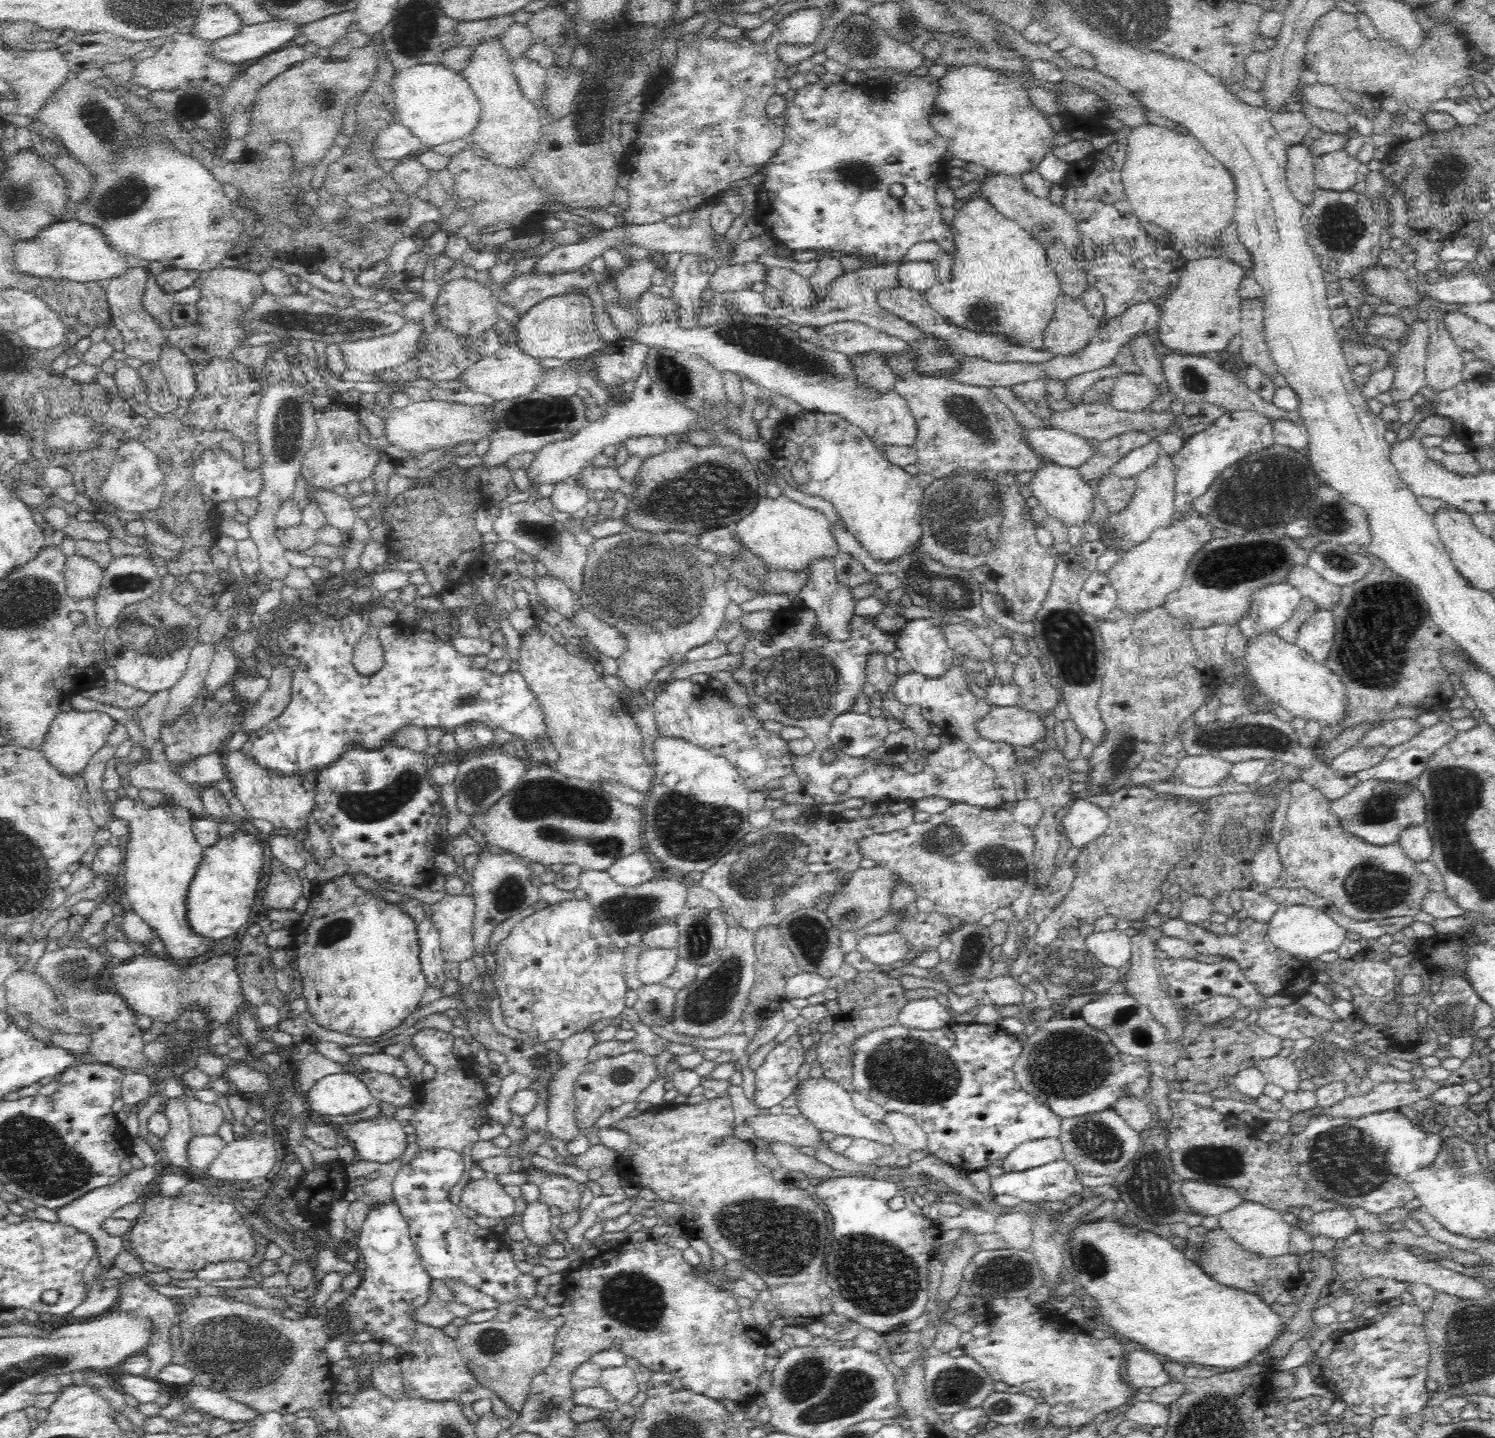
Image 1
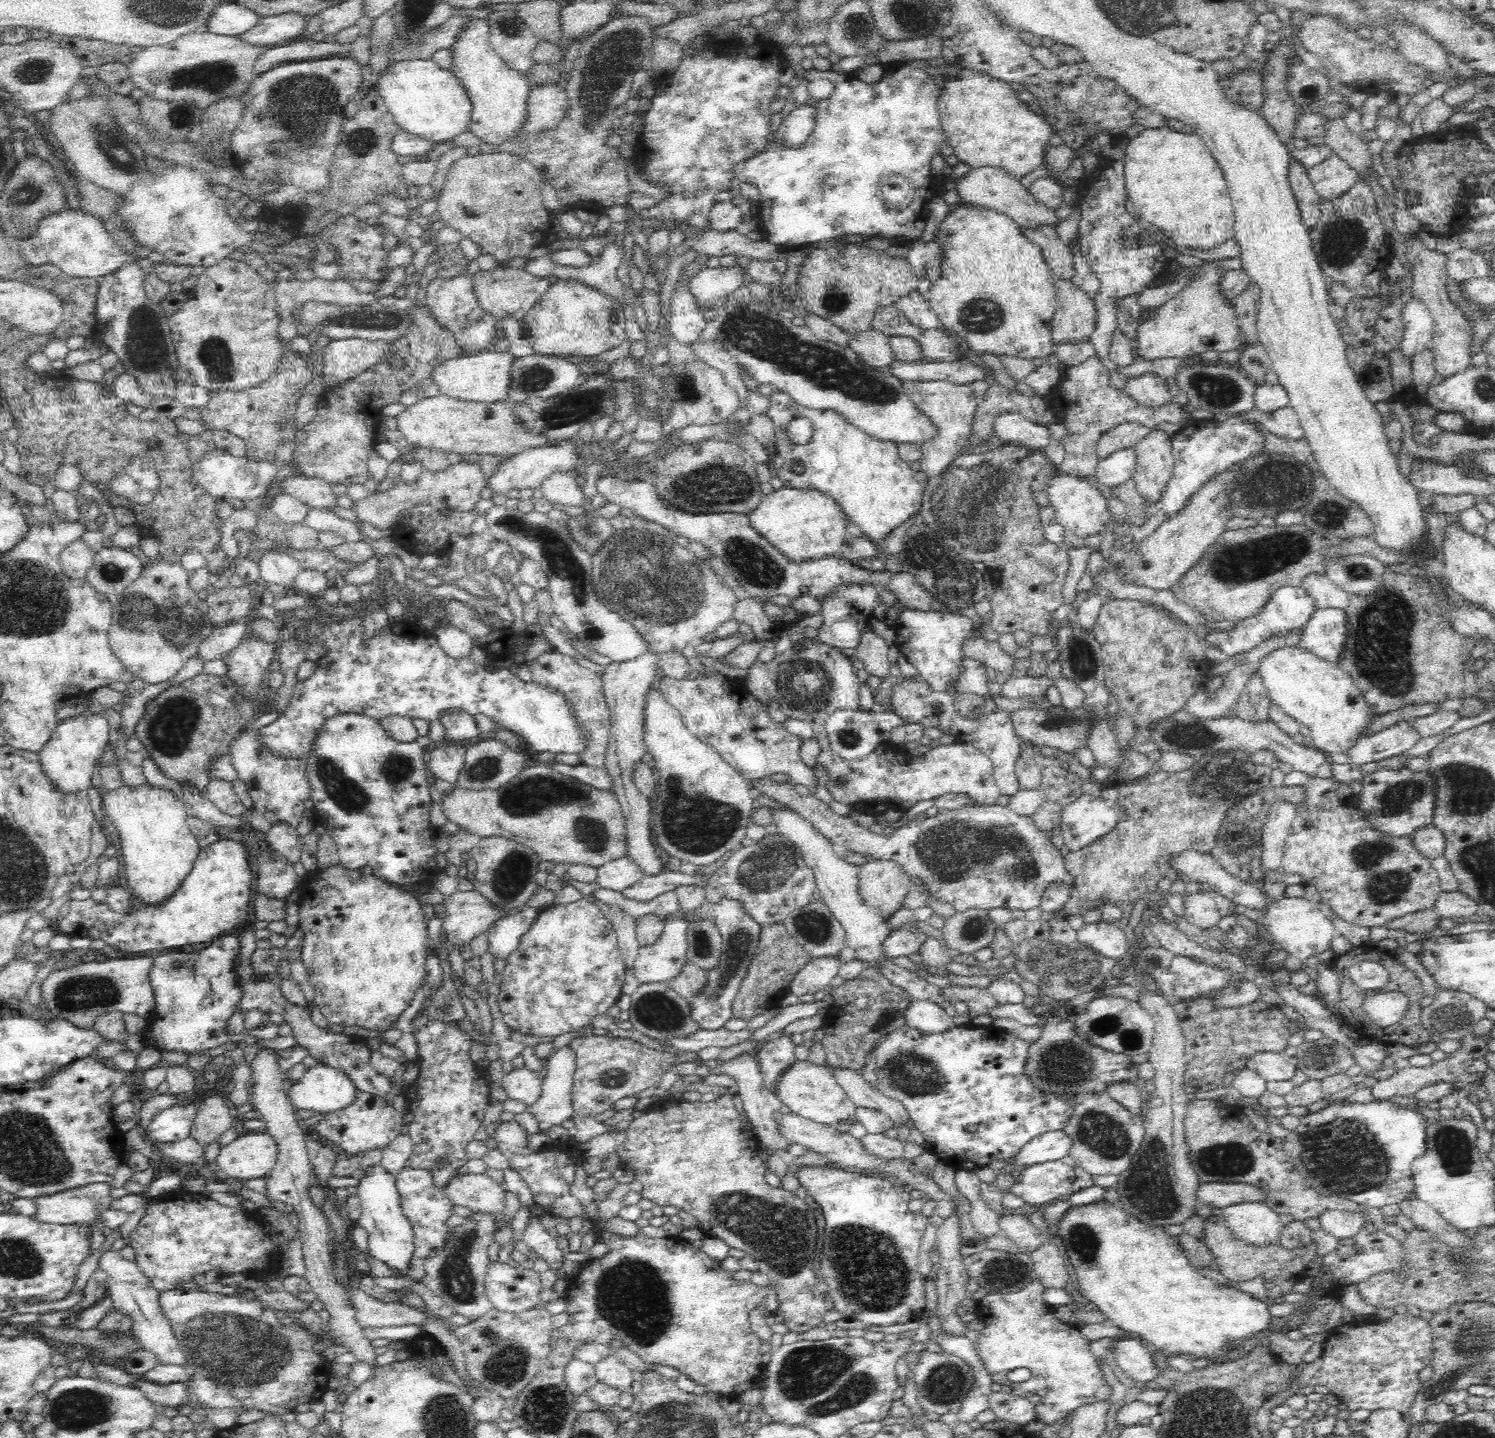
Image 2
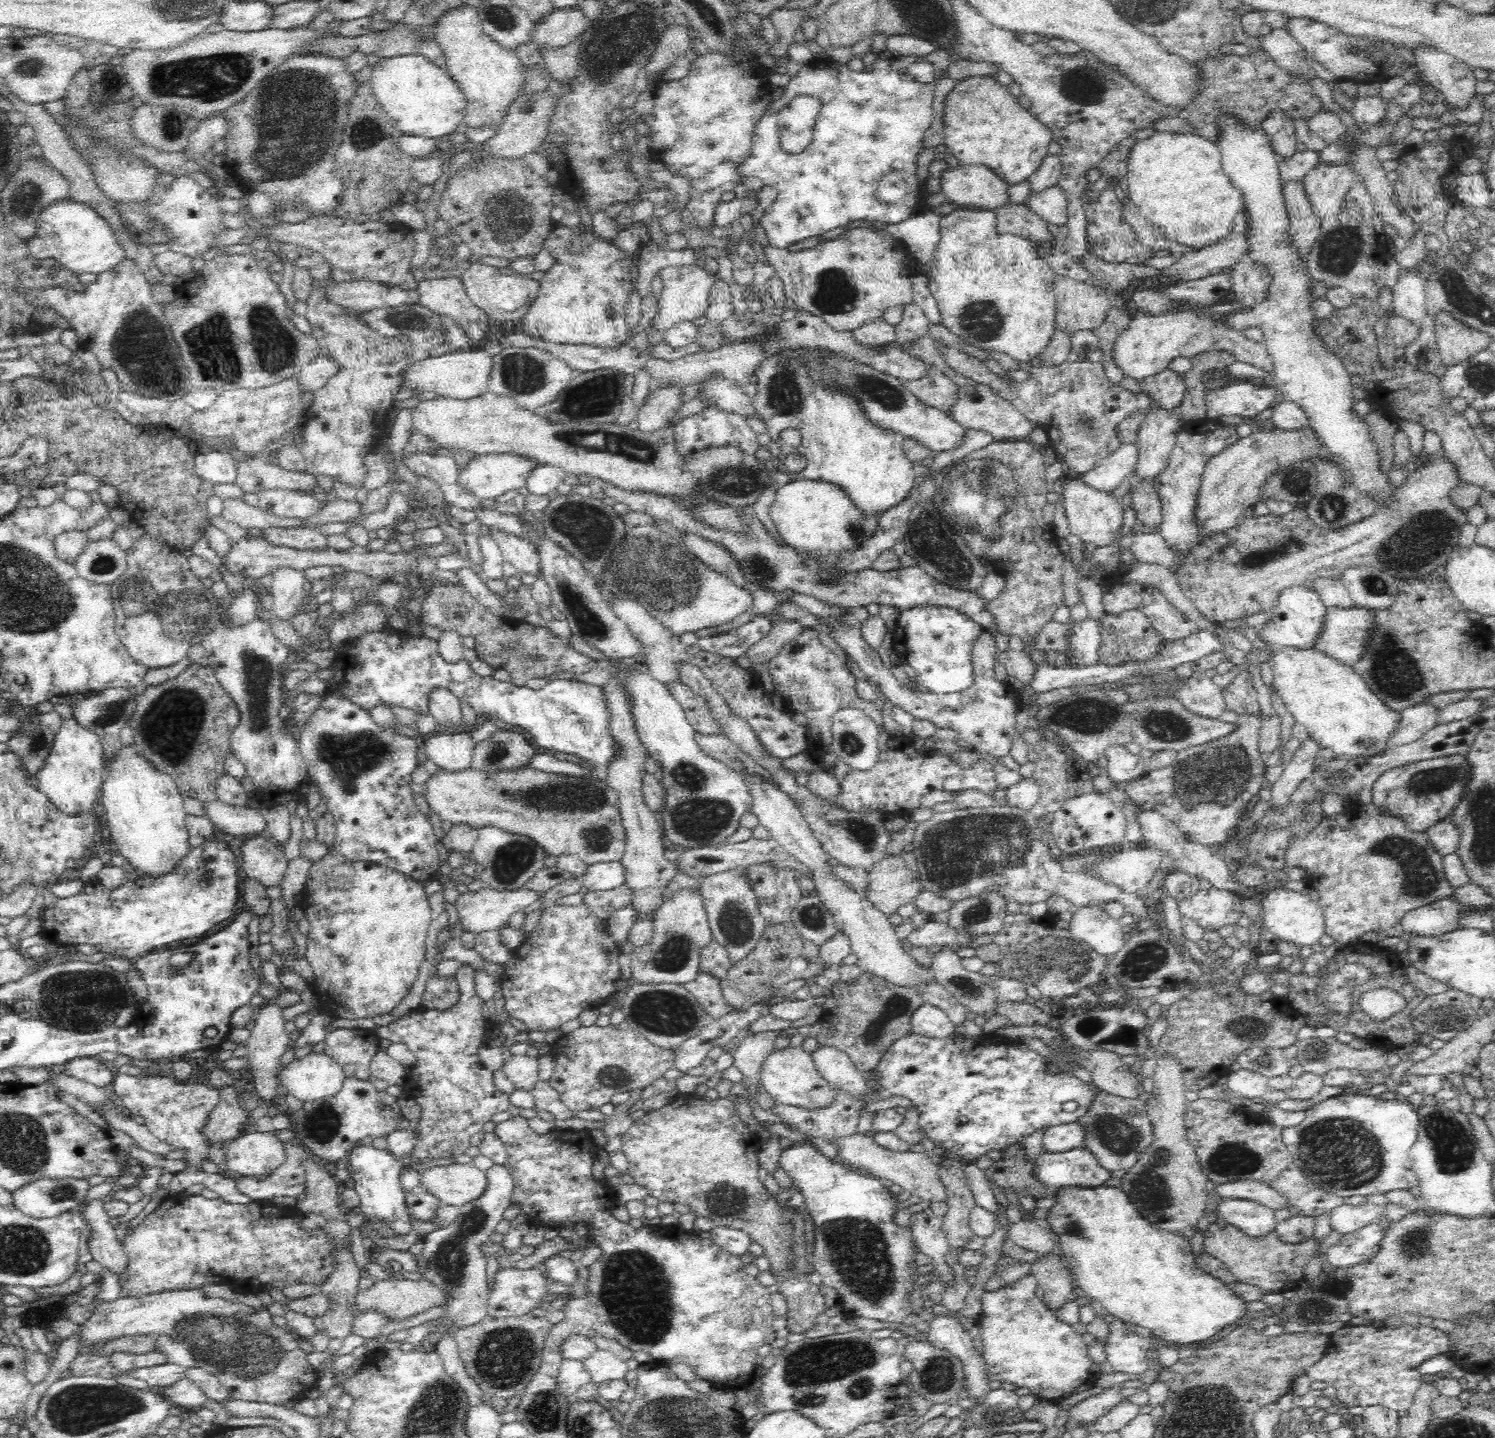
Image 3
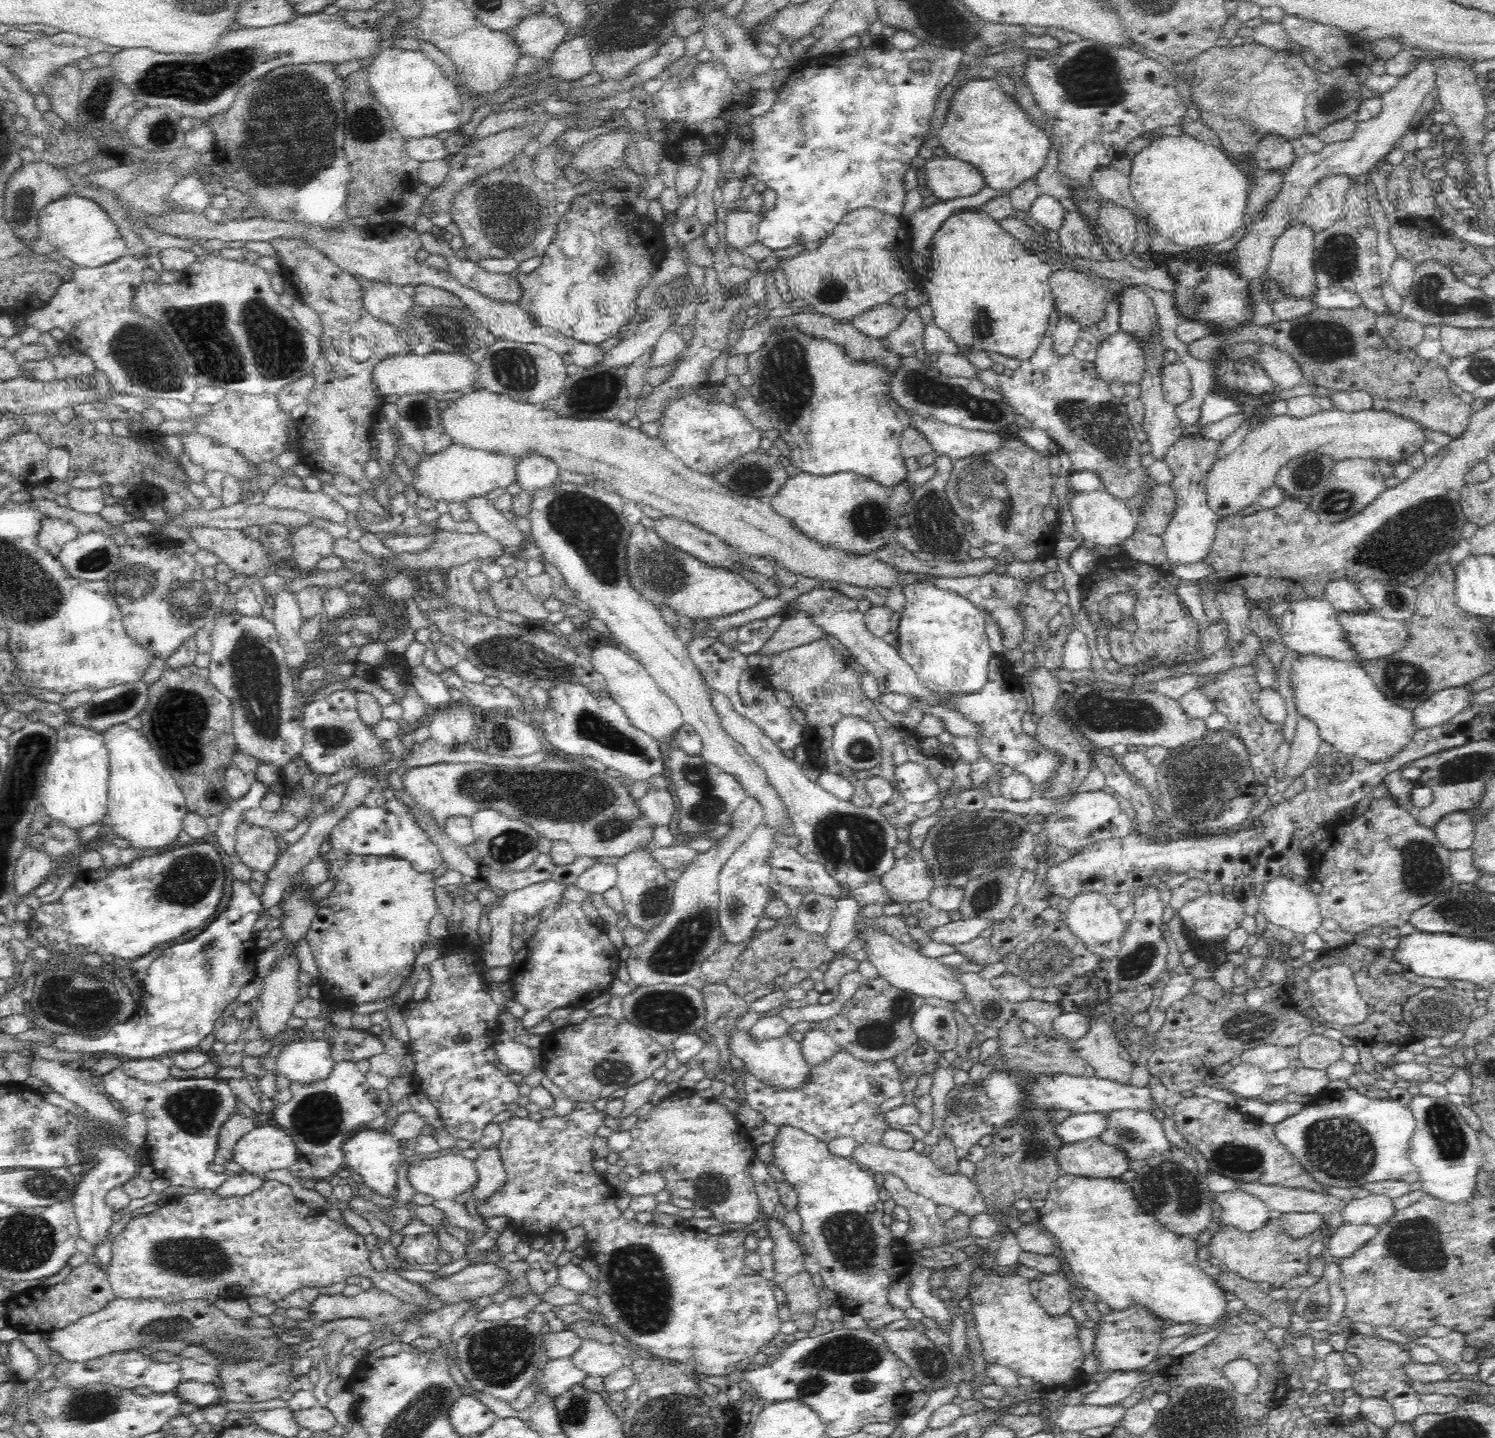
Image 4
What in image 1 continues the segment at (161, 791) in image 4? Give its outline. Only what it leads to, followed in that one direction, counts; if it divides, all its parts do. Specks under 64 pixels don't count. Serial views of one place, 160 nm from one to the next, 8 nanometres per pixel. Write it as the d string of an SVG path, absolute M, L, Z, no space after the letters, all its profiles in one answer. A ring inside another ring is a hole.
M125 796L112 805L115 820L129 822L128 842L124 844L124 876L126 882L122 889L128 898L129 906L136 916L145 922L160 937L163 943L162 957L166 954L167 960L196 960L206 956L208 952L214 950L216 942L212 938L200 935L192 929L188 921L188 890L200 861L202 860L204 849L197 841L192 830L192 816L189 810L178 804L160 804L155 808L147 807L141 800L134 800Z

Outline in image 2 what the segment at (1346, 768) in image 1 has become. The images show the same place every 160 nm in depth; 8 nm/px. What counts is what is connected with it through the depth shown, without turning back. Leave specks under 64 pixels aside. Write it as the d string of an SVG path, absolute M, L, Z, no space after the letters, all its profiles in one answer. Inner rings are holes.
M1402 720L1382 732L1358 738L1345 753L1350 764L1364 766L1370 762L1382 762L1408 750L1420 738L1419 733L1411 729L1409 721Z

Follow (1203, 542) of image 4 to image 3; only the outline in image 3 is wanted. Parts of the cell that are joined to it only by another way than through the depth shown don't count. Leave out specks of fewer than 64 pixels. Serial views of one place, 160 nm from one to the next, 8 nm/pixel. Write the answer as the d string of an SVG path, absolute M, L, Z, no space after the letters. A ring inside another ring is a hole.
M1208 416L1205 419L1184 422L1183 429L1177 434L1168 468L1152 482L1162 506L1162 522L1158 533L1168 546L1178 547L1179 550L1186 552L1187 546L1196 544L1200 529L1194 523L1194 510L1198 502L1202 473L1212 457L1218 456L1238 440L1240 436L1236 432L1236 426L1222 425Z

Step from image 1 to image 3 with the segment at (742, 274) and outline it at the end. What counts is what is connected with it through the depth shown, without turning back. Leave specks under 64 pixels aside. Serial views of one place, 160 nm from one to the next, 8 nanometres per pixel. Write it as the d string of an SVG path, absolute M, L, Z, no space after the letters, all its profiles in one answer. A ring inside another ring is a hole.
M698 265L666 267L659 270L659 276L662 278L662 292L658 297L658 313L653 318L654 329L664 332L678 321L694 320L707 314L706 309L710 306L710 290L716 286L718 280L717 271L704 269Z

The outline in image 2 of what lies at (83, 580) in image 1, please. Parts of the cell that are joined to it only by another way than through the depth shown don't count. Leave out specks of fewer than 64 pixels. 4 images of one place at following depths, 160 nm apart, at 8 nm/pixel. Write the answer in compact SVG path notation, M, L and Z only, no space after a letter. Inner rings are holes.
M76 540L66 546L60 556L62 571L72 580L87 580L88 572L95 562L95 554L84 542Z

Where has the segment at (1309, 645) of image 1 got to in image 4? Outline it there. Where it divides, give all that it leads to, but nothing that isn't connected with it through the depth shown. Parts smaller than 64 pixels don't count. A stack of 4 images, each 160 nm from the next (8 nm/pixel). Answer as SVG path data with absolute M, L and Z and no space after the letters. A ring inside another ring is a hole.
M1374 609L1365 611L1340 611L1336 615L1350 645L1353 658L1360 664L1392 654L1404 646L1408 629L1400 621L1382 618Z

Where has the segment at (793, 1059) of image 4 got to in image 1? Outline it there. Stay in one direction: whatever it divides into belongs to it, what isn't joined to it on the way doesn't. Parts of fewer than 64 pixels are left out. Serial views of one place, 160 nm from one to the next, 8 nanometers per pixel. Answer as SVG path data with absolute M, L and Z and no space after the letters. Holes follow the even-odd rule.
M808 1078L797 1086L797 1107L801 1116L806 1118L821 1133L832 1132L836 1136L850 1136L853 1140L866 1139L884 1146L894 1144L895 1135L887 1126L887 1121L874 1122L863 1116L854 1106L851 1093L827 1078Z

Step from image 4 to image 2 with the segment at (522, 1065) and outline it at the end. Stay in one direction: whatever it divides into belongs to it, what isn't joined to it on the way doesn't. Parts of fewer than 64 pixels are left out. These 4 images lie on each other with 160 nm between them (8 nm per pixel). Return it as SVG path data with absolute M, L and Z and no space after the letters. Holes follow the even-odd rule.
M525 1065L522 1068L513 1068L504 1074L501 1086L506 1091L508 1098L520 1102L526 1107L532 1106L540 1098L543 1080L538 1072L528 1069Z

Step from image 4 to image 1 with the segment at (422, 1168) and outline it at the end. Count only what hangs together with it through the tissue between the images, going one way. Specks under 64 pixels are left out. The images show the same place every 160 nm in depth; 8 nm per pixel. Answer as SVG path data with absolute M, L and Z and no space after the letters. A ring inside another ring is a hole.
M487 1177L468 1182L460 1202L462 1206L476 1210L478 1215L500 1220L514 1216L517 1208L515 1198L508 1195L498 1181Z

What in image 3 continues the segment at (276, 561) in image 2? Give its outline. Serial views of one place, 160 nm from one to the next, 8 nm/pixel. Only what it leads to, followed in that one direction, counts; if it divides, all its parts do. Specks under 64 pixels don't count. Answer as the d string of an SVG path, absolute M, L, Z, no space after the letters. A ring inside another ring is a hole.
M284 566L276 568L272 576L274 581L269 593L274 596L274 602L269 614L290 621L303 603L305 575L302 571Z

